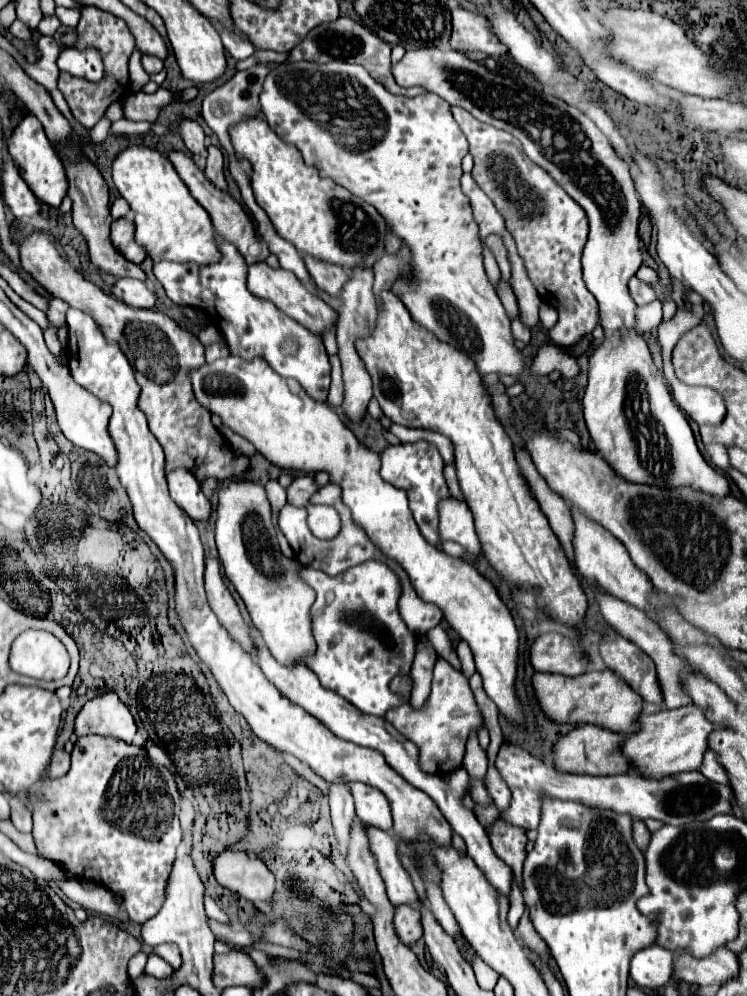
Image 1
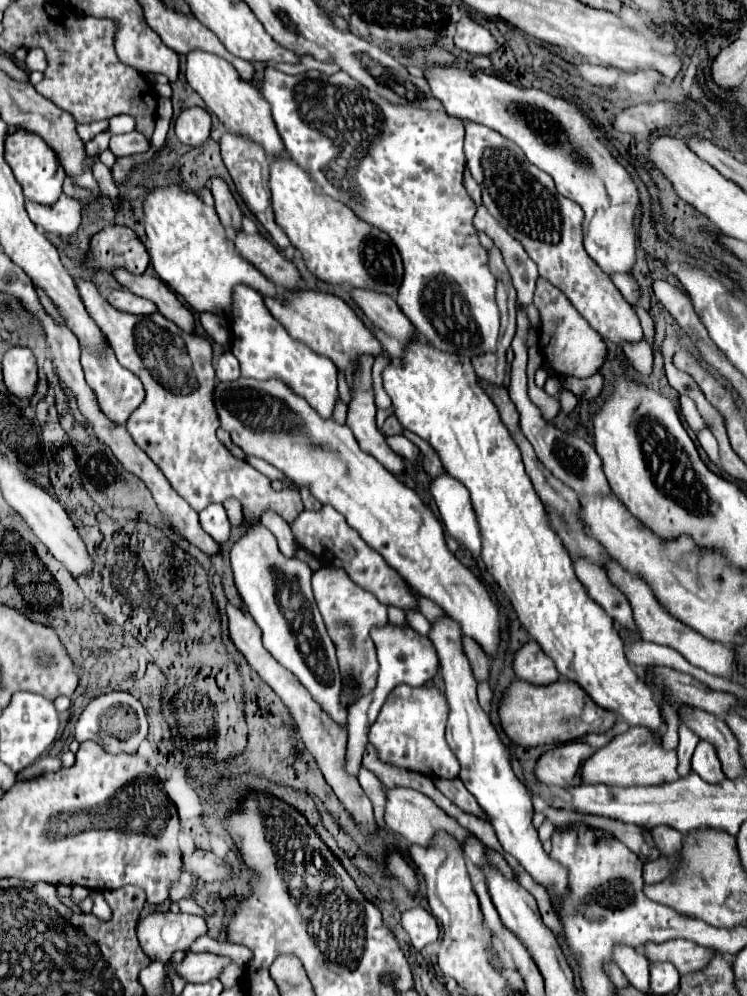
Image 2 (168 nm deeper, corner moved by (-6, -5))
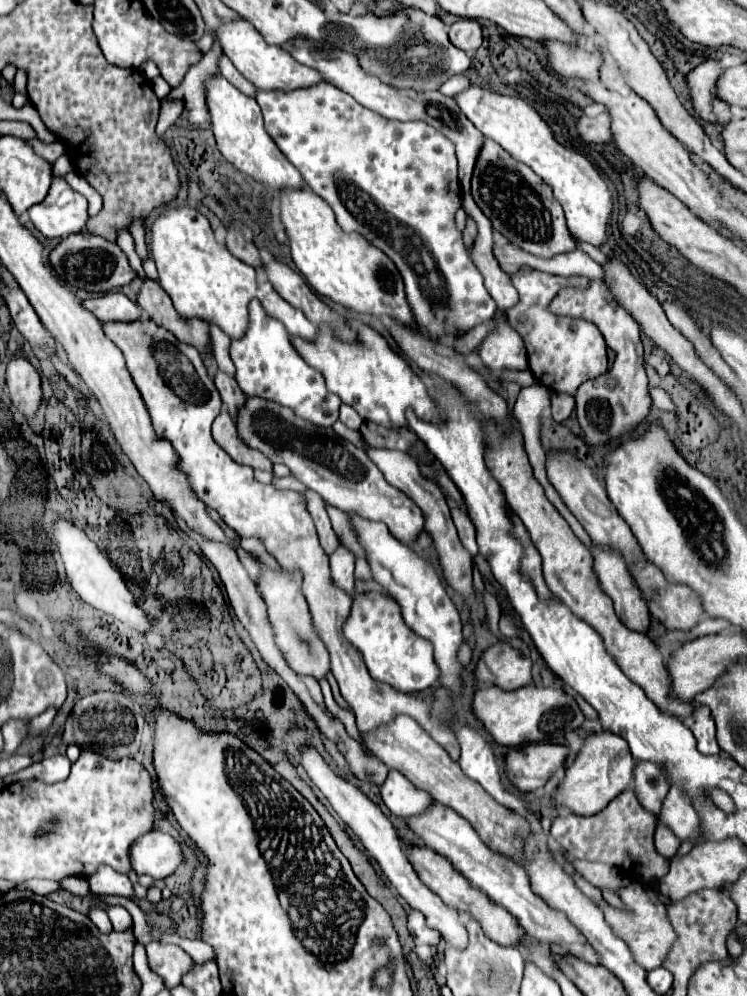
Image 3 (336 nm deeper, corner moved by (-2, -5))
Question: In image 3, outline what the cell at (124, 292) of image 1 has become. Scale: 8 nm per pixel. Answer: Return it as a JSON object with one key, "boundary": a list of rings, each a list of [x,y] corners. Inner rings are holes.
{"boundary":[[[110,292],[92,300],[84,300],[82,306],[100,318],[100,322],[132,322],[140,316],[140,308],[122,292]]]}

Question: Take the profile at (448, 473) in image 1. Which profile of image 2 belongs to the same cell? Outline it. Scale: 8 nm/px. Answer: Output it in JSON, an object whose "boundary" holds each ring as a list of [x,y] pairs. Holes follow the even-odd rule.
{"boundary":[[[406,429],[403,430],[403,435],[420,449],[424,456],[424,470],[426,470],[430,476],[435,477],[446,473],[437,452],[428,442]]]}

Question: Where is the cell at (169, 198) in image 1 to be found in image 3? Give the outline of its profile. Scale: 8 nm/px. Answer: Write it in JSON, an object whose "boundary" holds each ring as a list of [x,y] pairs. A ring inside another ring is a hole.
{"boundary":[[[164,208],[152,226],[152,258],[158,266],[158,282],[168,292],[174,308],[184,318],[200,318],[218,326],[230,340],[244,338],[248,328],[248,304],[252,298],[260,300],[270,318],[280,320],[292,338],[314,340],[316,328],[306,316],[276,294],[274,286],[258,272],[232,256],[224,244],[214,238],[214,232],[200,212],[194,208]]]}

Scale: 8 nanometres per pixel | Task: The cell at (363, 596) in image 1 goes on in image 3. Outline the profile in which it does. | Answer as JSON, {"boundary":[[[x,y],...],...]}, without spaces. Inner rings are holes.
{"boundary":[[[338,546],[330,556],[330,568],[334,584],[354,596],[354,554],[346,546]]]}

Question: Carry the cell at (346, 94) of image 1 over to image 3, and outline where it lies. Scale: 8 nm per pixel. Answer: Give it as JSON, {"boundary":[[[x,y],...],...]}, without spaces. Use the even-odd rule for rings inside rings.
{"boundary":[[[328,82],[292,92],[260,90],[256,100],[264,114],[266,132],[300,170],[304,182],[332,206],[342,230],[366,236],[372,246],[392,258],[404,278],[406,298],[422,332],[448,342],[456,332],[468,332],[494,316],[496,302],[486,292],[482,276],[462,242],[462,234],[454,226],[454,212],[462,206],[460,182],[454,146],[442,132],[426,122],[390,122]]]}

